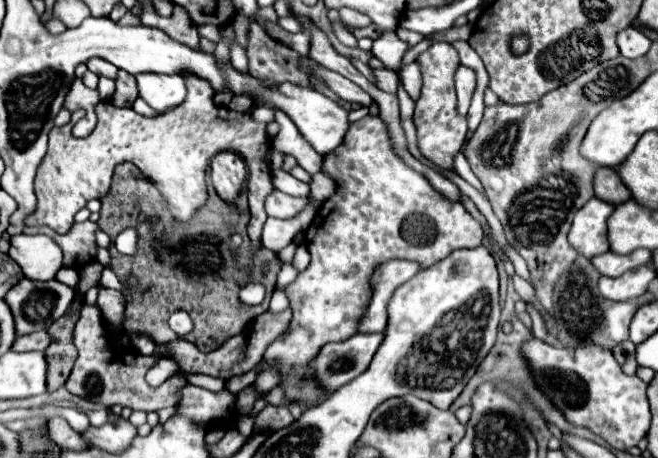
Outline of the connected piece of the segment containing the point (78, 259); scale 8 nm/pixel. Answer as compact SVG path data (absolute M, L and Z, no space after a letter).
M87 220L83 224L73 224L67 234L57 234L47 226L39 228L43 234L51 236L63 252L63 265L79 269L83 265L95 260L95 230L97 224Z

